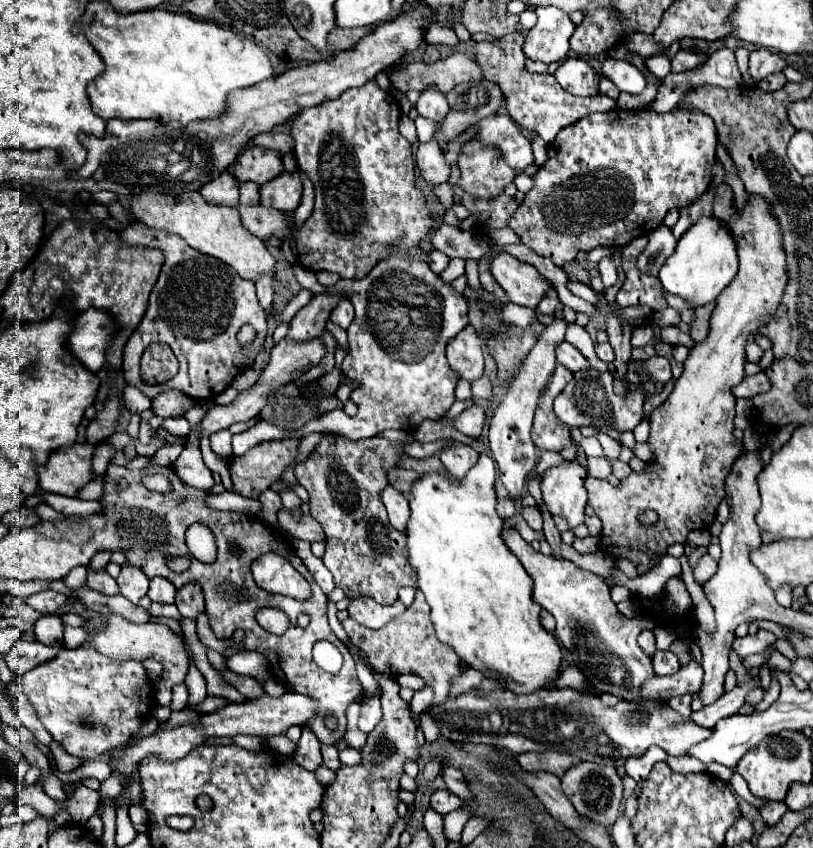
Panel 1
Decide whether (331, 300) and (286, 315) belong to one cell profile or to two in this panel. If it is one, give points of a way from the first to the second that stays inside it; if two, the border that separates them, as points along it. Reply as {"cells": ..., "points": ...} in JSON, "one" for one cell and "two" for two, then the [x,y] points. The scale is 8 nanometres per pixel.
{"cells":"two","points":[[288,324],[291,322],[291,319],[295,317],[297,311],[305,307],[305,305],[307,305],[307,303],[311,301],[313,295]]}

